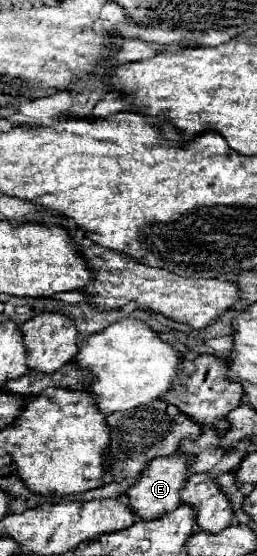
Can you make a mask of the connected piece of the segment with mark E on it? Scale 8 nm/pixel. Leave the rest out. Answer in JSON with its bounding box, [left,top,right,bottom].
[127,452,191,520]

